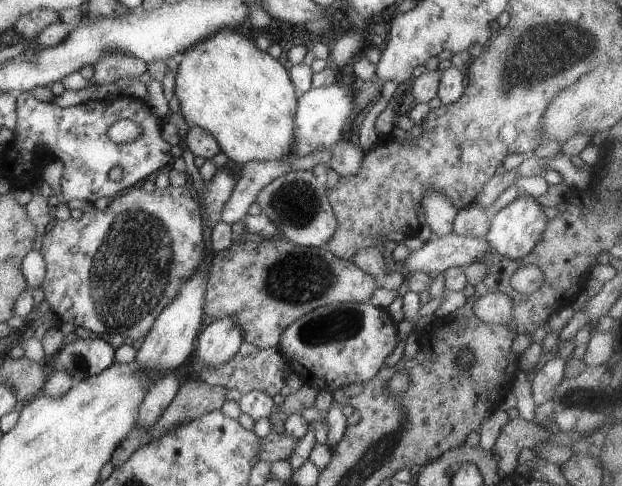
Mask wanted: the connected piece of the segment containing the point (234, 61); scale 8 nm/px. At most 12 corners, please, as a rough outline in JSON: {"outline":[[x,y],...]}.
{"outline":[[238,29],[176,54],[176,113],[236,165],[289,158],[299,93]]}

